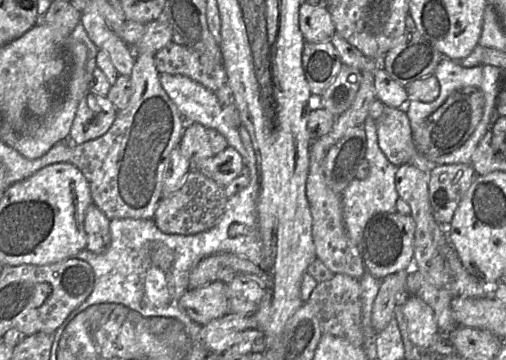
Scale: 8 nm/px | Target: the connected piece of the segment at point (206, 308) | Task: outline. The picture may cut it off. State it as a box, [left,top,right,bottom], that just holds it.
[179,281,229,325]

